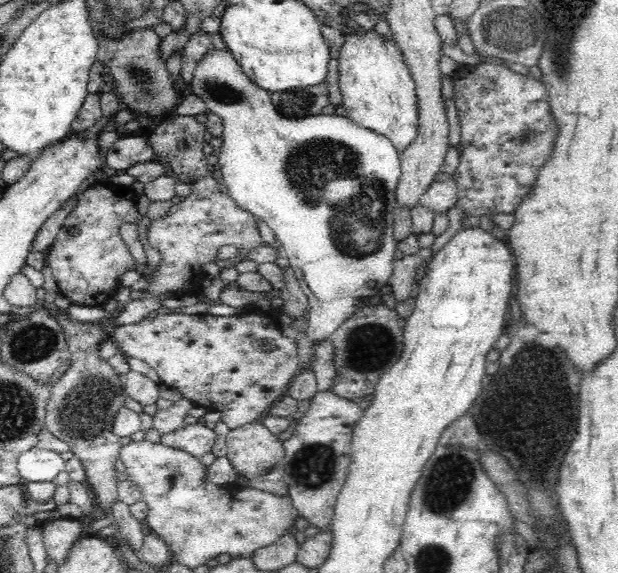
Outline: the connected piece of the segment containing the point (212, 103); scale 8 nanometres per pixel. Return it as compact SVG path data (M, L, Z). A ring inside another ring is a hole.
M213 48L205 52L202 59L196 64L194 74L190 80L189 88L184 93L197 95L211 113L223 119L223 132L221 138L223 144L220 147L221 152L218 155L218 167L222 172L222 180L226 186L226 192L237 203L239 208L254 214L257 221L264 222L276 236L280 248L283 250L281 256L287 256L289 266L295 271L297 280L303 293L308 297L309 319L307 327L308 340L319 342L325 338L332 338L337 328L348 320L361 307L367 306L365 300L370 299L377 294L384 285L388 284L389 277L393 270L393 262L395 260L395 251L398 250L393 232L393 220L396 213L397 197L396 188L401 176L401 159L395 145L386 138L386 136L378 135L376 132L370 131L368 128L357 126L349 117L336 115L318 114L306 117L296 118L295 120L287 120L277 112L276 106L271 101L270 94L263 91L261 87L257 87L251 79L242 71L241 65L229 51L217 50Z

